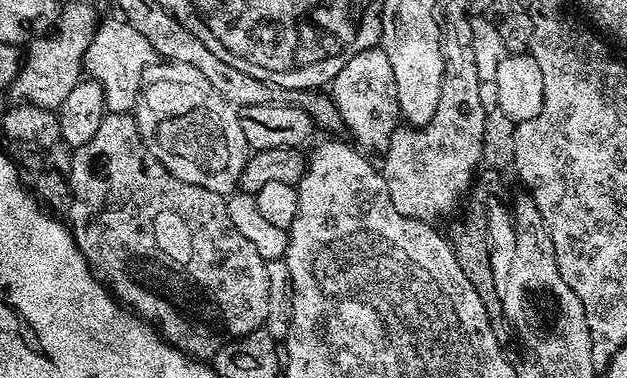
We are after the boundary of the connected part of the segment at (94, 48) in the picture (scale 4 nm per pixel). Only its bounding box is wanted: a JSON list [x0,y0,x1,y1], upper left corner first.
[84,18,151,113]

